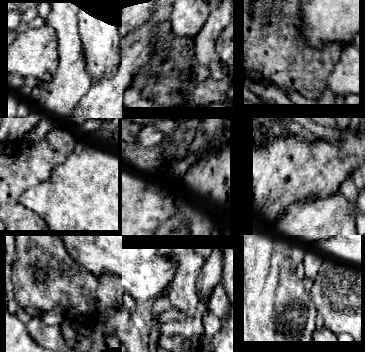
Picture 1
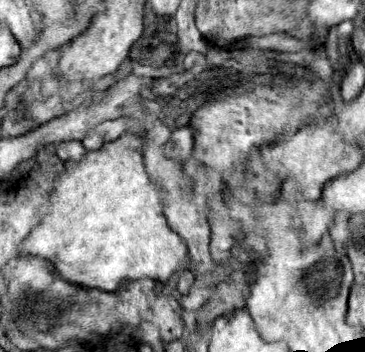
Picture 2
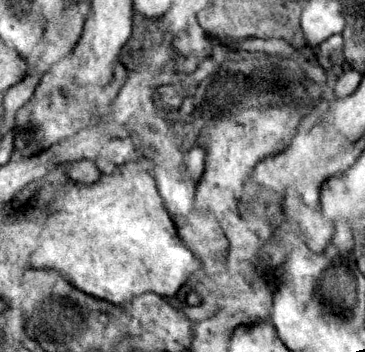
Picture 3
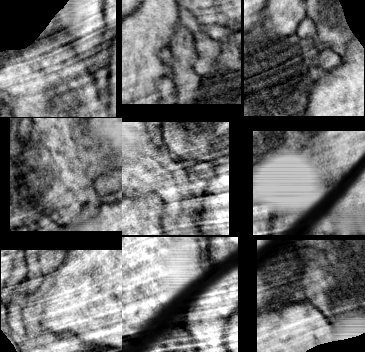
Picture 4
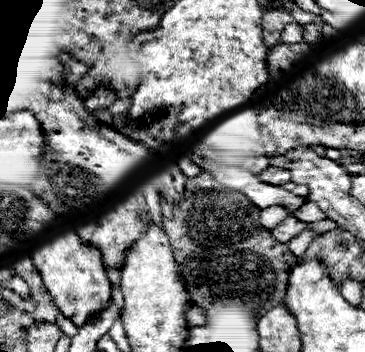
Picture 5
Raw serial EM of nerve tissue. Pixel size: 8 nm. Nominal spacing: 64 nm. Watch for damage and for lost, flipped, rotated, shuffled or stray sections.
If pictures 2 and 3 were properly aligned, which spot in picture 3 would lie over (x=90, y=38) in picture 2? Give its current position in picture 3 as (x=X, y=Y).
(x=85, y=46)

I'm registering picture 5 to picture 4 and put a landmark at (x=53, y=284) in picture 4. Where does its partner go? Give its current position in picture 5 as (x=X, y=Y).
(x=250, y=12)

